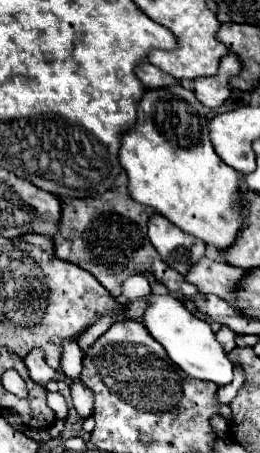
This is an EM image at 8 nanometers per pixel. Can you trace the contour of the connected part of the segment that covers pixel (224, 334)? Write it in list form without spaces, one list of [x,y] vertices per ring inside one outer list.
[[[222,327],[218,333],[216,333],[216,337],[218,337],[218,341],[222,343],[222,347],[230,353],[232,349],[236,349],[236,343],[234,343],[234,339],[236,339],[236,335],[228,329],[228,327]]]

